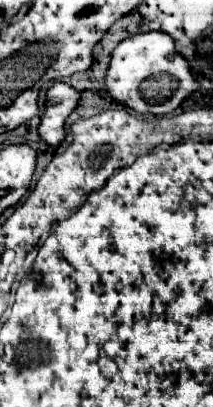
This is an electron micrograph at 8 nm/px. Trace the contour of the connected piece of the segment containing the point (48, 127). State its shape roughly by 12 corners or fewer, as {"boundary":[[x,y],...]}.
{"boundary":[[64,82],[48,88],[40,138],[58,146],[80,92]]}

